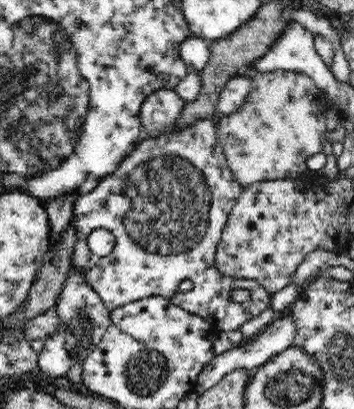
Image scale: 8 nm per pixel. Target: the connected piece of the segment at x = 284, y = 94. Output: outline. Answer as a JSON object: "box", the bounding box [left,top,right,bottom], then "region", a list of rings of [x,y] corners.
{"box":[213,69,329,188],"region":[[[271,69],[270,72],[256,72],[251,76],[250,90],[242,106],[236,112],[213,119],[213,127],[216,128],[219,142],[222,143],[227,164],[235,181],[244,188],[256,182],[297,178],[307,170],[308,157],[323,152],[324,143],[329,137],[326,130],[328,106],[312,106],[312,96],[316,92],[314,83],[307,74],[297,71]]]}

